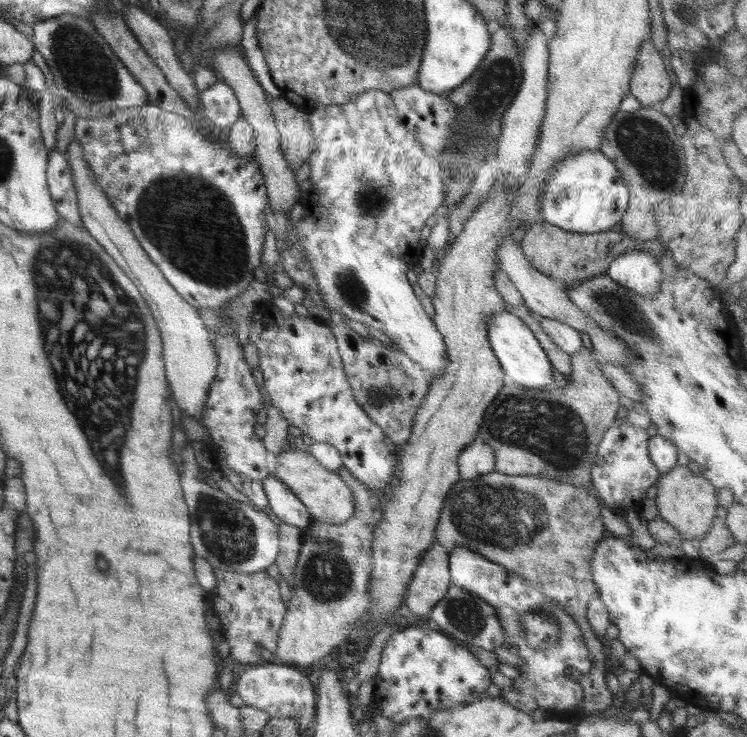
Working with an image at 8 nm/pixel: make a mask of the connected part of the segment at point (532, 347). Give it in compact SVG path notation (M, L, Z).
M508 310L494 312L492 317L488 317L486 332L488 332L489 345L492 346L492 350L497 356L506 381L530 389L554 385L555 377L552 374L554 368L542 348L542 344L522 319Z

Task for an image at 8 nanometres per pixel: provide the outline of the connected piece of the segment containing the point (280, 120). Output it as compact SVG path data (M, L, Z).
M270 98L269 104L276 120L276 129L279 135L279 146L284 153L286 163L294 172L313 153L314 138L311 134L309 115L300 112L286 99Z

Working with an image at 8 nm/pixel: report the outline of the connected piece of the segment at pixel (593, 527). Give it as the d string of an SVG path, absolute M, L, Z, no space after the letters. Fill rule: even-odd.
M496 470L472 480L461 479L454 483L448 491L441 510L441 518L435 530L435 538L448 553L458 546L466 546L468 550L482 555L484 558L530 581L532 586L539 588L550 601L560 605L573 616L583 634L583 640L588 646L592 664L592 670L580 680L580 686L584 690L584 700L576 706L579 714L591 715L594 712L601 713L612 705L613 694L606 683L605 667L606 656L604 647L587 622L588 604L592 599L598 598L598 589L594 585L590 562L594 558L596 544L607 535L605 526L600 516L602 500L599 494L590 484L590 488L574 486L572 482L562 482L556 478L530 475L509 475Z

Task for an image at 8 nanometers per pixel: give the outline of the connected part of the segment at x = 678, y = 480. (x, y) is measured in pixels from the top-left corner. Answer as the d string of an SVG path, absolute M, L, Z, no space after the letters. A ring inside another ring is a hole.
M676 465L670 472L662 473L658 478L659 491L655 502L658 516L678 530L681 538L699 542L713 524L718 508L717 488L703 476L694 474L690 469Z

